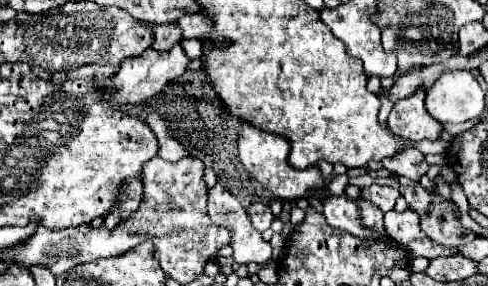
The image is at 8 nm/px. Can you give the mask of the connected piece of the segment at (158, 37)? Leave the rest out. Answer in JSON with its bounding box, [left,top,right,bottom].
[150,24,182,52]

